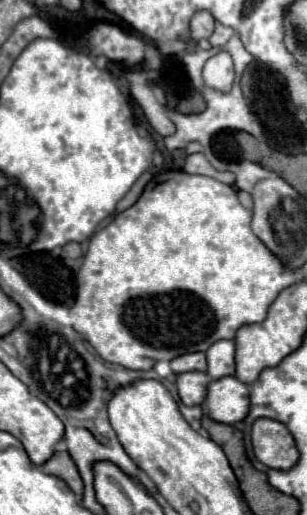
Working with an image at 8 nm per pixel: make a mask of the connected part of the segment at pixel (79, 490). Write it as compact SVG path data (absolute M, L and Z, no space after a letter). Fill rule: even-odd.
M55 452L45 464L41 464L41 470L43 470L45 474L57 476L57 478L61 478L63 482L67 482L67 486L69 486L77 496L83 494L83 482L81 482L81 478L79 478L77 466L71 462L71 456L69 456L67 452Z

